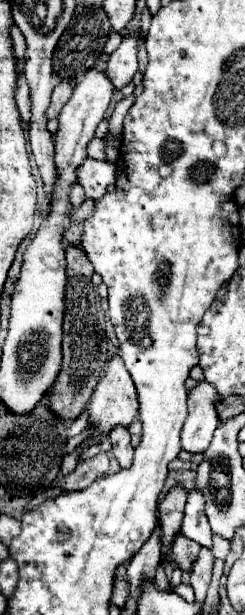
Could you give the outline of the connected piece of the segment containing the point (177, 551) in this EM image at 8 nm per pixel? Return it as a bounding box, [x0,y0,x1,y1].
[172,532,200,570]

